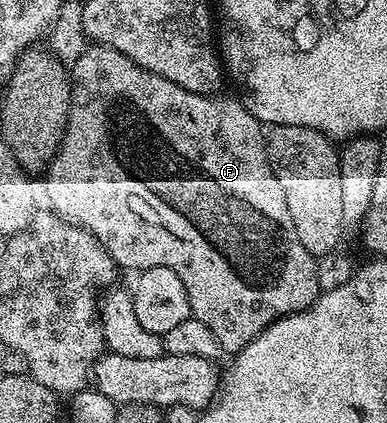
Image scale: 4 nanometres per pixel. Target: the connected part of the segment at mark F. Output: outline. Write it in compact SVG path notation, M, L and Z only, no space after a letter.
M102 45L88 46L87 51L81 53L81 57L70 68L69 74L72 85L67 131L63 134L59 152L45 168L47 199L55 206L52 207L54 214L87 230L107 250L109 257L113 257L116 268L128 267L132 273L154 267L173 269L173 273L181 277L181 285L185 285L192 316L212 331L213 337L217 337L219 342L220 352L223 353L241 350L270 323L275 323L294 311L305 311L321 294L316 256L311 255L309 249L301 245L301 241L297 241L279 179L271 172L264 128L240 100L239 104L235 99L219 99L215 95L198 95L189 89L181 89L181 85L173 85L173 81L141 69L141 65L129 61L129 57L117 53L117 49Z

